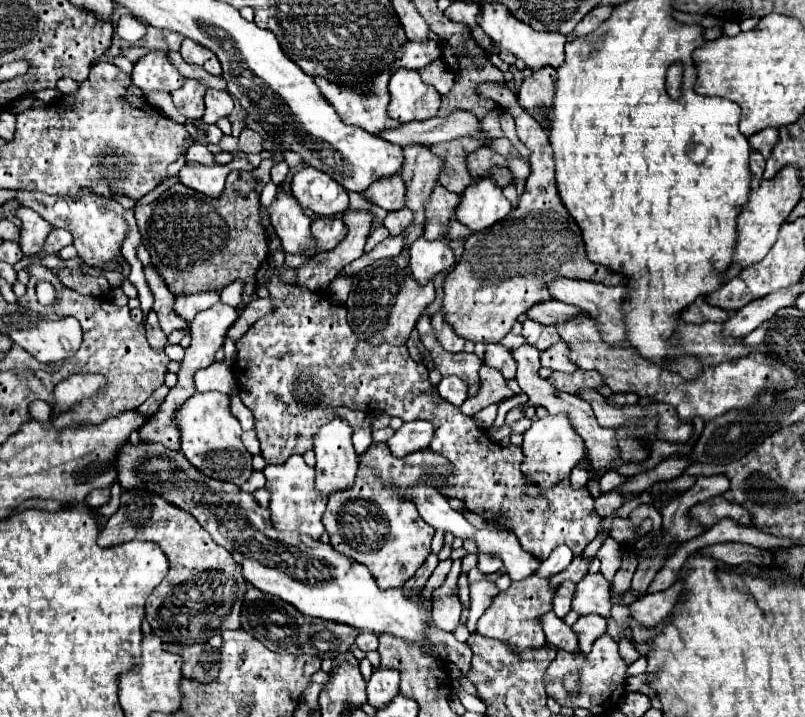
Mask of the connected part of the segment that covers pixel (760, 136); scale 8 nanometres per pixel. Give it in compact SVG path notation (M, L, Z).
M766 128L766 130L762 130L762 132L752 134L748 140L750 140L750 146L756 148L764 158L770 158L772 148L774 148L774 146L778 144L778 140L780 140L780 134L778 134L776 128Z

